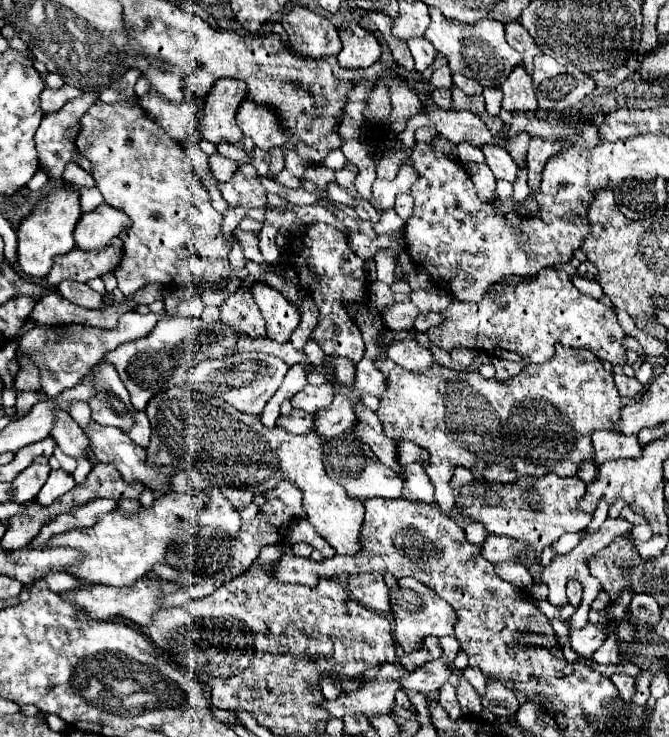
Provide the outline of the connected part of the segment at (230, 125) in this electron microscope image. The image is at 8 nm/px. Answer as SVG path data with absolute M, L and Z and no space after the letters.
M218 80L204 98L204 116L200 120L200 132L204 140L220 144L228 140L238 144L242 130L236 124L236 110L246 100L248 88L240 80Z

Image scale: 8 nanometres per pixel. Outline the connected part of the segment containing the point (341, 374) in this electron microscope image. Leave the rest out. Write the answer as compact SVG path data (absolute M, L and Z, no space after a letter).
M326 358L326 362L324 364L334 364L334 368L336 368L336 374L338 374L338 382L340 384L344 384L344 386L348 386L351 390L354 386L354 381L356 376L356 370L354 370L354 362L352 360L348 360L348 358Z

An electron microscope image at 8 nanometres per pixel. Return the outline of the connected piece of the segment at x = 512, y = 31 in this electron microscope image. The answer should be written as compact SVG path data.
M520 22L506 24L506 40L514 50L518 50L522 54L526 72L532 72L532 60L534 60L534 56L540 54L540 48L534 44L528 30L524 30L524 26L520 26Z

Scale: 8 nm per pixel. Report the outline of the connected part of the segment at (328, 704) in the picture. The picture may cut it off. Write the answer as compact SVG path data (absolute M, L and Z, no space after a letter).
M378 678L374 682L362 684L354 692L344 692L336 700L324 700L320 706L330 712L332 718L344 718L348 714L362 714L362 716L392 716L394 706L394 692L398 690L398 680L384 680Z

